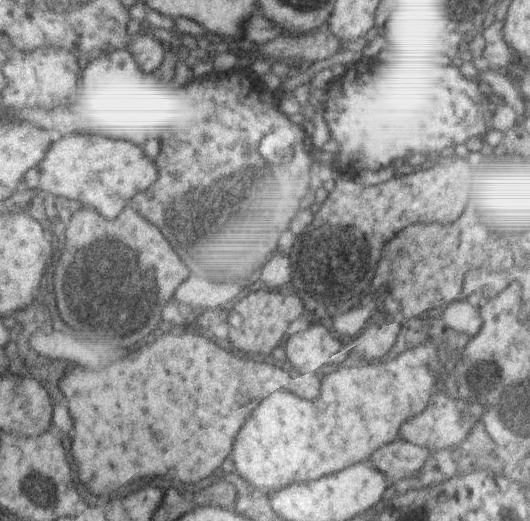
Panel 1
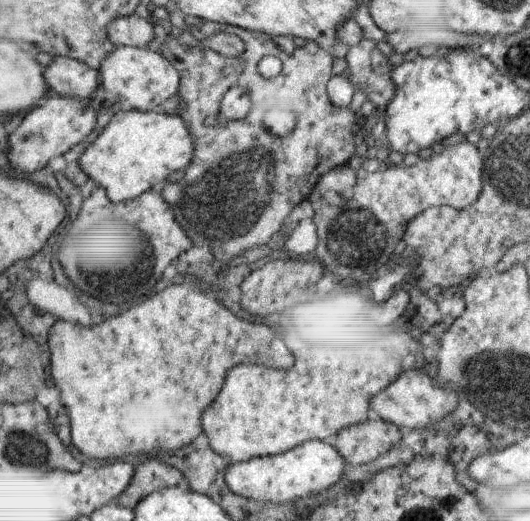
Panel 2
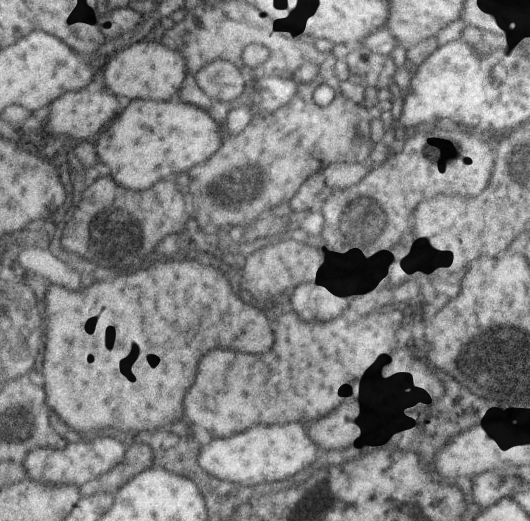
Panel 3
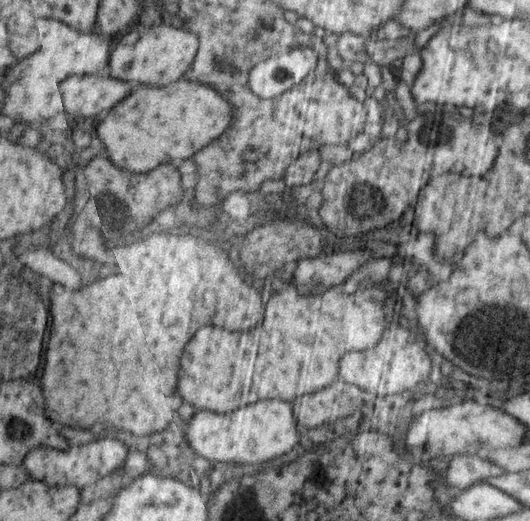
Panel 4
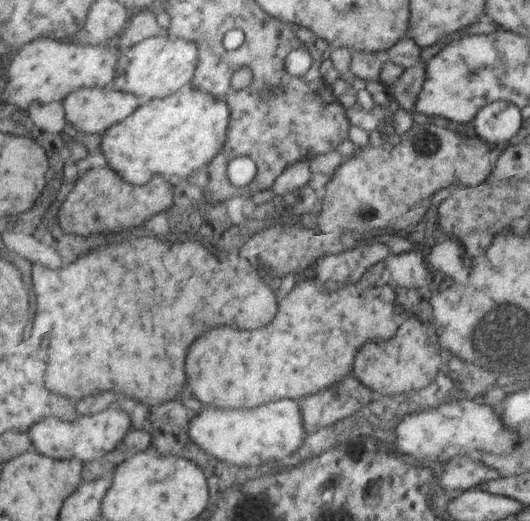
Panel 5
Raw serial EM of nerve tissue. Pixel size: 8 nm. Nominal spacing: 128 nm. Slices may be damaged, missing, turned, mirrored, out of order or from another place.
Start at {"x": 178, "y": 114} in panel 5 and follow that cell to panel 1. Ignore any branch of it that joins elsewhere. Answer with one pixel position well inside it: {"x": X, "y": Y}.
{"x": 105, "y": 172}

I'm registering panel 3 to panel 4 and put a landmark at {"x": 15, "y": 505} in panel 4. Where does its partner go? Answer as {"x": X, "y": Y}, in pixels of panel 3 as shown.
{"x": 11, "y": 492}

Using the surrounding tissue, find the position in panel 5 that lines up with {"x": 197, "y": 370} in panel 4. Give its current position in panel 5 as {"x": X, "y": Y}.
{"x": 212, "y": 379}

